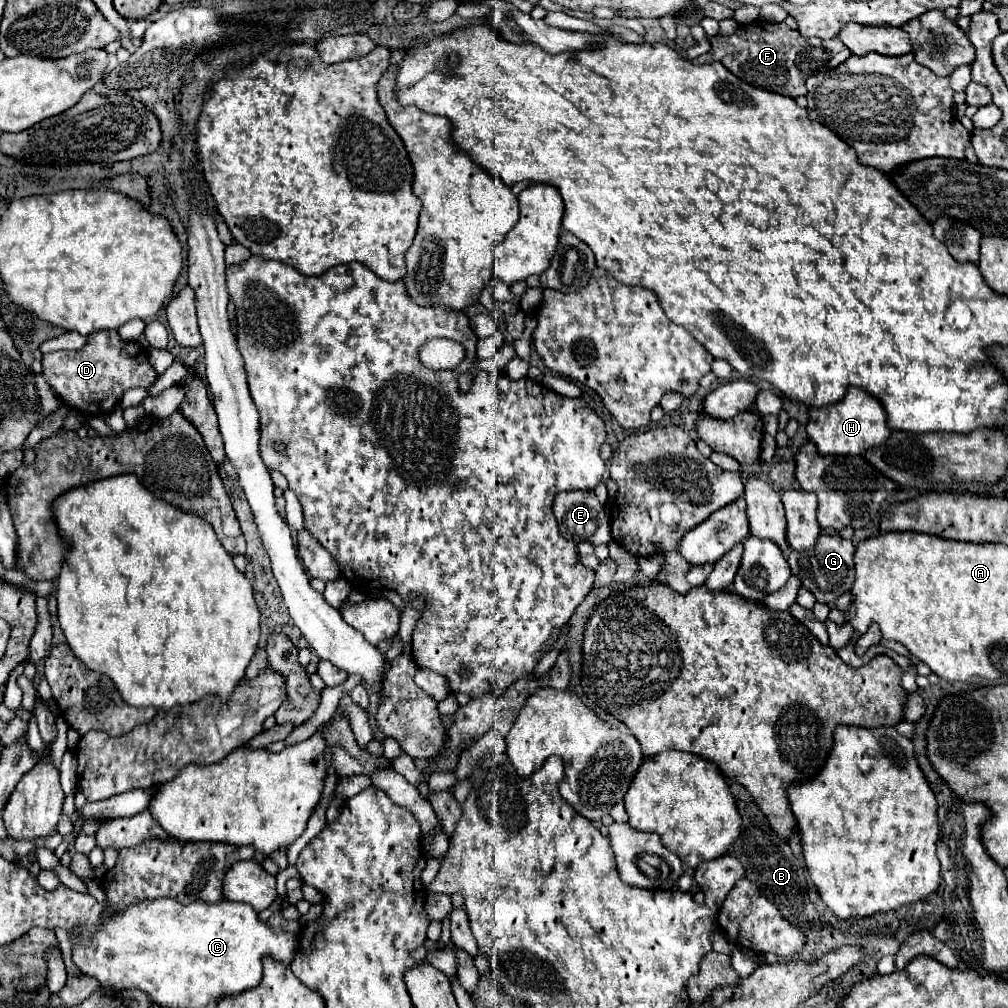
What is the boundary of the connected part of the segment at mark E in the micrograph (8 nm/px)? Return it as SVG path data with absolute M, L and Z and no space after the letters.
M592 490L562 492L554 498L554 516L558 520L560 534L566 540L588 540L596 544L608 544L610 520Z

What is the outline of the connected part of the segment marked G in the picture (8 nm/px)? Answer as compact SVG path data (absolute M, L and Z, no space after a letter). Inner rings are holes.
M822 534L814 550L806 550L806 552L792 550L788 554L788 564L792 572L802 580L802 586L808 588L818 602L832 604L840 594L848 592L854 584L854 574L856 574L854 552L856 548L852 540L844 540L840 534Z

